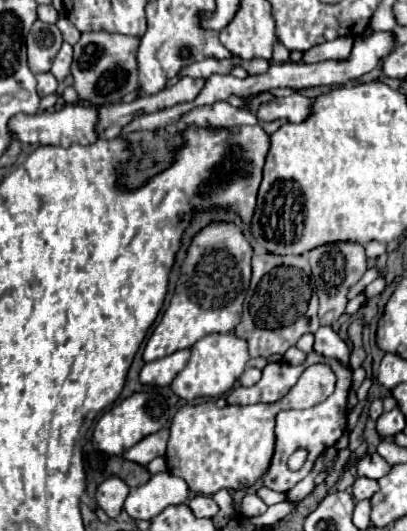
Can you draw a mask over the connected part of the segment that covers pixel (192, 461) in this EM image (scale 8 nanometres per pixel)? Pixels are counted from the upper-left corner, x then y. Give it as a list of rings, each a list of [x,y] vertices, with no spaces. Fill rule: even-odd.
[[[213,401],[199,405],[183,405],[171,423],[171,437],[167,445],[167,469],[169,473],[185,479],[189,491],[199,495],[215,495],[219,489],[245,489],[263,479],[271,465],[275,447],[275,413],[277,405],[227,405],[219,409]]]

